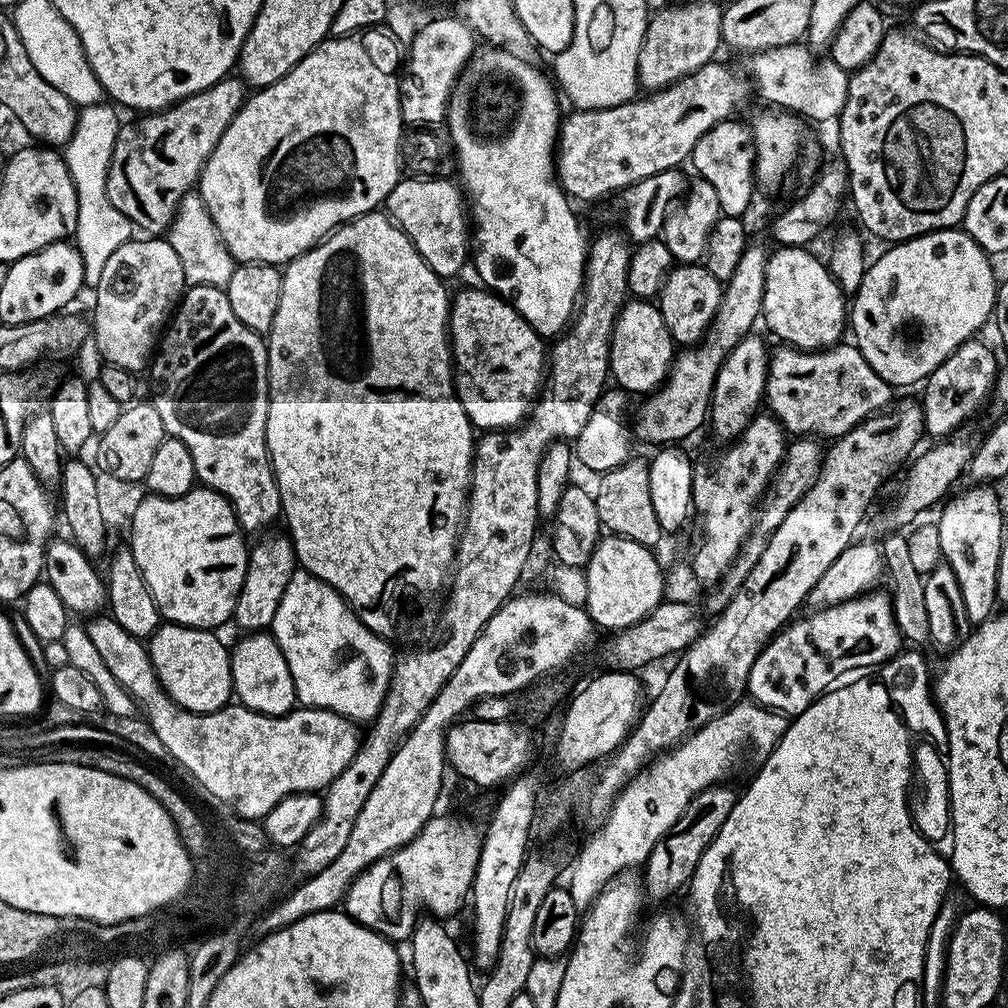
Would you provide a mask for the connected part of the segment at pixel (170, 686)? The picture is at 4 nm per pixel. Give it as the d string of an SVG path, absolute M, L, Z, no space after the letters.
M164 622L147 641L158 682L171 700L188 712L217 712L219 708L227 708L233 699L230 648L216 635L206 628Z

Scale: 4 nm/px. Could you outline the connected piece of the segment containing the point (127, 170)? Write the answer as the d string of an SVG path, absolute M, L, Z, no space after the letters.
M225 78L219 80L214 86L210 86L206 90L202 90L193 96L187 96L185 100L180 100L173 104L171 108L165 108L163 112L153 112L151 114L141 115L139 118L132 120L121 127L117 134L117 141L114 142L113 157L110 158L108 177L106 178L106 194L109 195L110 202L114 204L130 220L137 229L145 228L148 234L164 234L167 233L168 227L172 225L172 219L176 217L176 208L182 202L182 198L186 193L193 191L197 187L200 179L200 172L204 168L205 162L210 158L210 154L214 150L214 146L218 146L218 138L222 138L222 134L226 134L226 126L230 126L230 122L238 114L238 110L243 106L246 99L246 84L243 79Z

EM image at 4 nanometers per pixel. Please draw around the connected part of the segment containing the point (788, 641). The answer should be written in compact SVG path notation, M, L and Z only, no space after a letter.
M873 590L844 603L817 609L810 616L800 616L786 624L755 659L747 678L747 695L761 707L795 716L840 679L879 667L895 657L902 650L904 639L895 624L891 597L880 591Z

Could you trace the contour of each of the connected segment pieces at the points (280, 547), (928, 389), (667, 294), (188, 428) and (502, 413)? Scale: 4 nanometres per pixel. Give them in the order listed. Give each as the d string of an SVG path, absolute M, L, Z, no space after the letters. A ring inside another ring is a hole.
M261 535L255 545L251 545L246 566L246 578L242 590L238 594L238 602L234 606L232 620L242 628L241 631L265 631L271 629L274 614L277 613L278 604L282 601L282 594L290 583L290 578L297 570L296 551L291 539L287 535L264 536Z
M980 338L962 342L958 350L954 350L923 381L924 431L932 438L943 438L963 429L964 424L983 404L989 403L993 388L996 387L998 363L992 348L983 344Z
M703 263L676 264L668 271L668 277L660 288L658 307L662 322L666 322L666 330L670 330L673 345L695 346L703 340L712 319L718 314L723 293L722 282L714 278Z
M194 284L191 285L185 291L184 295L180 298L180 303L176 305L158 343L156 346L156 351L150 361L150 373L152 372L152 384L156 387L156 393L153 396L150 396L150 402L158 410L158 414L162 418L162 426L164 427L165 433L168 436L173 436L178 438L178 442L182 442L186 445L186 450L190 450L190 458L194 458L194 470L196 471L197 481L203 487L212 488L216 492L221 492L224 497L232 502L232 508L236 511L236 521L239 522L241 529L245 533L251 534L251 532L259 533L261 530L259 528L264 528L267 524L272 524L275 520L278 520L278 517L281 515L280 511L280 495L278 494L278 486L276 485L276 479L272 473L272 459L268 457L268 443L266 442L266 418L268 417L268 345L262 339L261 333L250 330L242 322L238 322L238 318L234 315L234 310L230 310L230 298L228 297L227 291L222 288L215 288L214 286L206 286L205 284Z
M483 287L464 288L460 293L453 295L450 300L450 311L448 314L448 330L450 333L450 343L452 345L452 366L454 369L454 379L456 382L456 397L462 402L462 410L470 418L473 429L476 430L507 430L515 428L516 425L524 423L527 415L532 410L533 403L540 395L540 389L546 379L546 344L541 335L536 333L530 325L523 320L512 305L506 300L501 300L495 292L485 290Z

